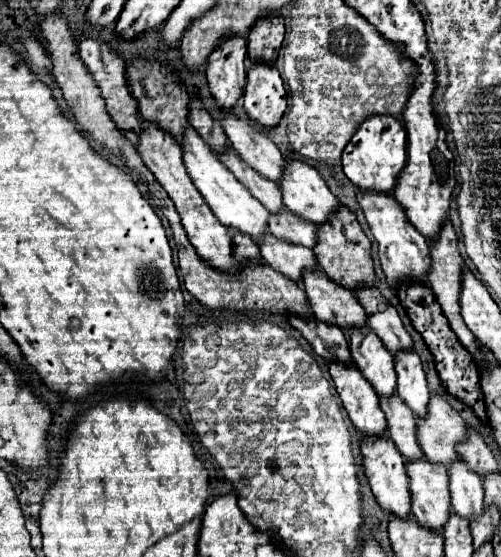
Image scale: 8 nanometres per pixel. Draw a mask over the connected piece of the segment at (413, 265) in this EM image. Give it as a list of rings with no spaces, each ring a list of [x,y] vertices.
[[[356,192],[356,198],[366,216],[370,232],[378,242],[380,264],[388,278],[390,288],[396,290],[404,278],[424,280],[426,278],[424,272],[428,270],[428,264],[430,264],[428,240],[420,236],[420,232],[410,224],[410,220],[406,220],[406,212],[402,212],[402,206],[394,200],[394,196],[384,192]]]

